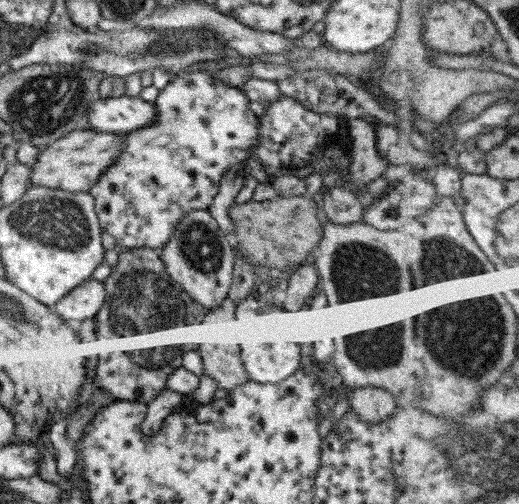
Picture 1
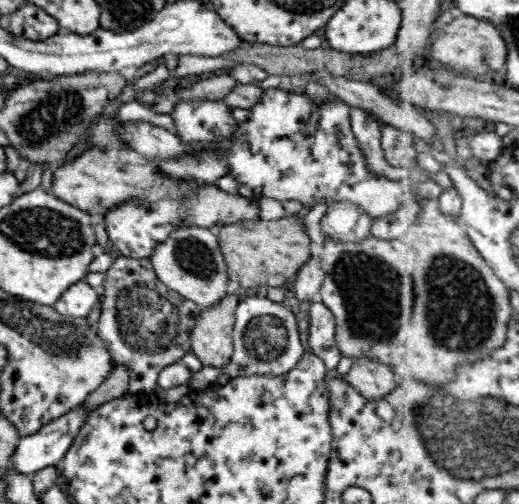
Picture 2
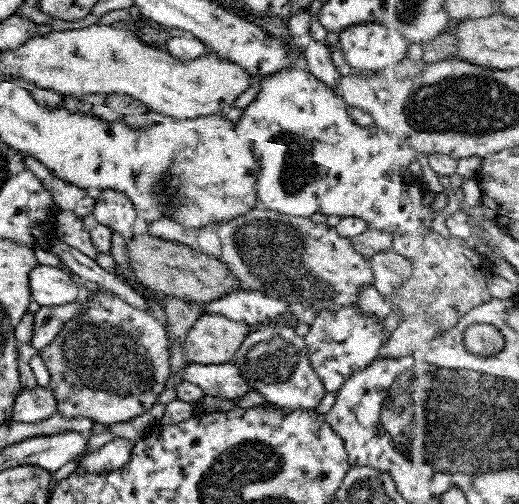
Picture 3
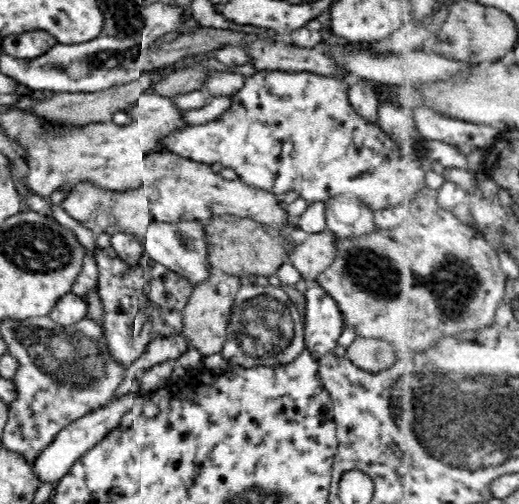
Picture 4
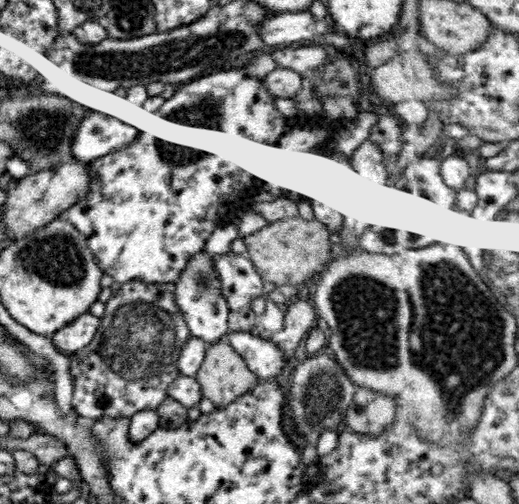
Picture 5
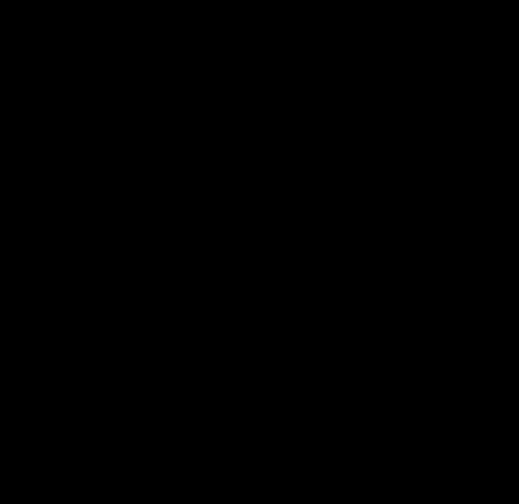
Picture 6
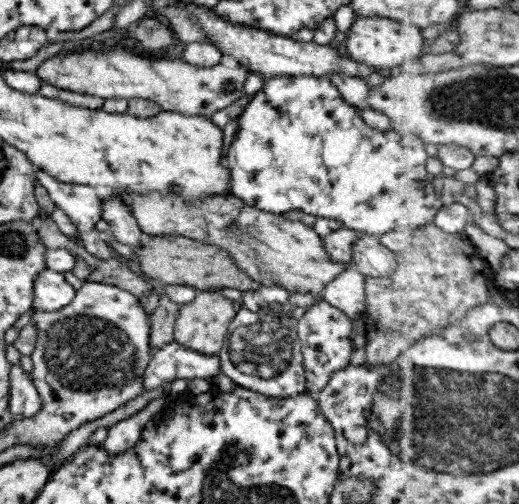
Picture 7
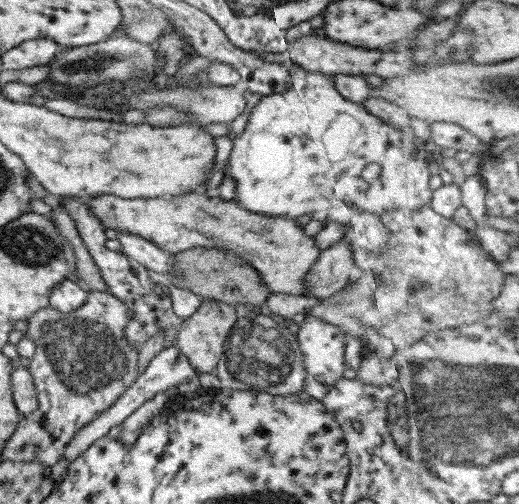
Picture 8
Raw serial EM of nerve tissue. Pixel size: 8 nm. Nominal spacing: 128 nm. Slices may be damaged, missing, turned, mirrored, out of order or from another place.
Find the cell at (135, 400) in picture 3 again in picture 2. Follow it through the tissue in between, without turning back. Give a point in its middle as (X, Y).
(54, 363)

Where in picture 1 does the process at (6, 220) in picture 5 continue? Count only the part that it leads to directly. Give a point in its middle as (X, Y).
(76, 163)

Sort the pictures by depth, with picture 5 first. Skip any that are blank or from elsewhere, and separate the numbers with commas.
5, 1, 2, 4, 8, 7, 3

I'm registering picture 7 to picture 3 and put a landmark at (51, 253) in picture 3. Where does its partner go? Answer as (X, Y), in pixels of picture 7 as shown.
(47, 252)

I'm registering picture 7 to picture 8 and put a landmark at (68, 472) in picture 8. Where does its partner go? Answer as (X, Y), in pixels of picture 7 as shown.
(61, 462)

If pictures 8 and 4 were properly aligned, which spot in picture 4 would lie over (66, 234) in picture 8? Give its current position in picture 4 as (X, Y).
(60, 239)

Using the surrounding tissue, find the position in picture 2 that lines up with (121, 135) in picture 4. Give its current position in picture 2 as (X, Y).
(121, 121)

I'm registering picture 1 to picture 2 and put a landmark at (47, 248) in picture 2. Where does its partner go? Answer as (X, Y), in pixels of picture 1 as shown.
(46, 240)

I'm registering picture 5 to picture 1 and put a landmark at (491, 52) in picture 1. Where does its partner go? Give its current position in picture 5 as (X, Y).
(496, 59)

